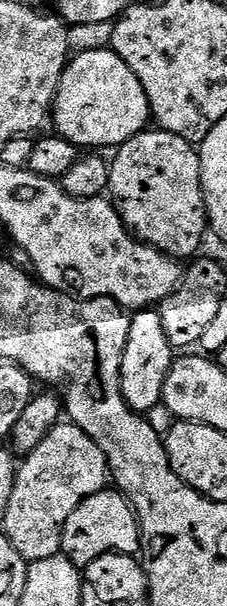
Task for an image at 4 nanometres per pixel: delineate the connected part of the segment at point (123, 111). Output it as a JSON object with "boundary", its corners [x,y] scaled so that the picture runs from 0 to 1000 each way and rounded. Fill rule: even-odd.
{"boundary":[[[480,78],[396,79],[348,92],[339,87],[295,106],[238,163],[229,206],[238,205],[233,216],[278,224],[300,236],[335,239],[352,248],[467,248],[449,244],[515,248],[590,224],[648,216],[665,198],[652,155],[634,155],[634,142],[617,142],[617,129],[599,129],[564,102],[546,102],[546,96],[529,96]]]}

